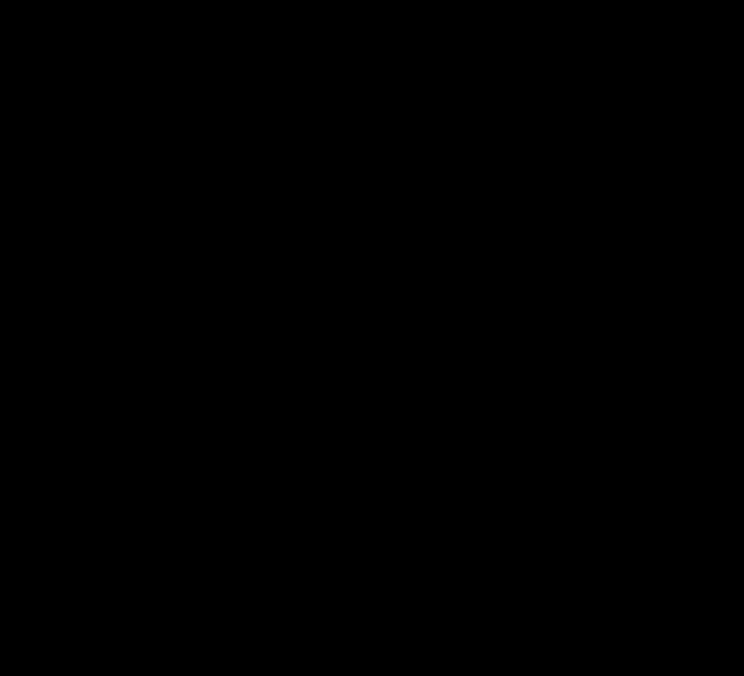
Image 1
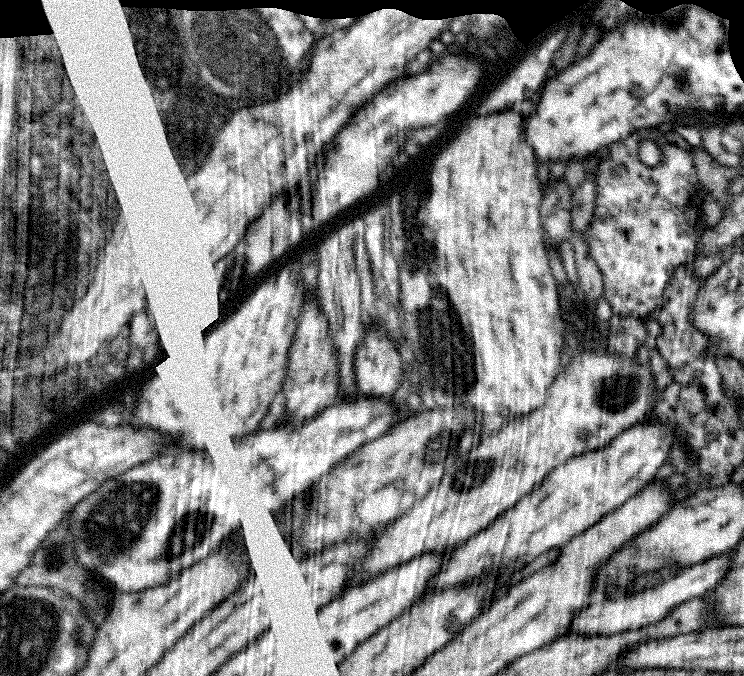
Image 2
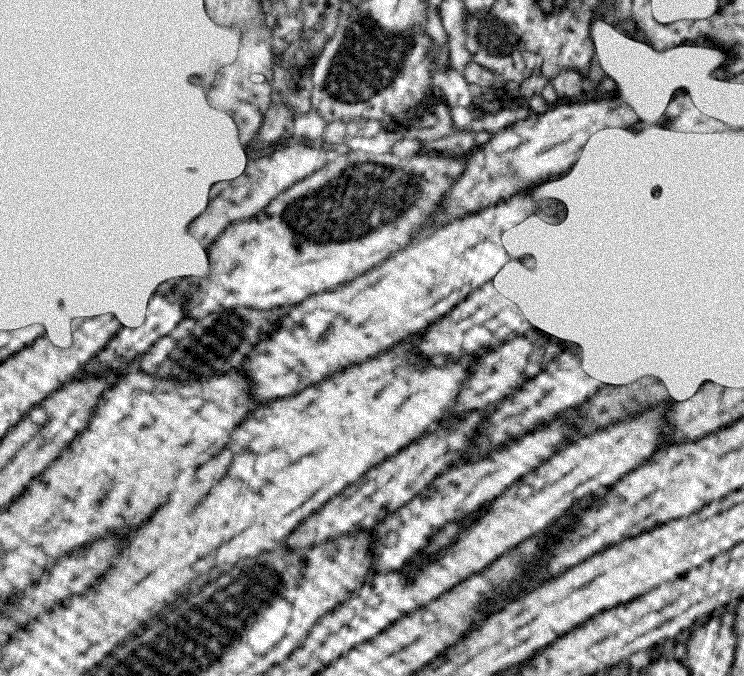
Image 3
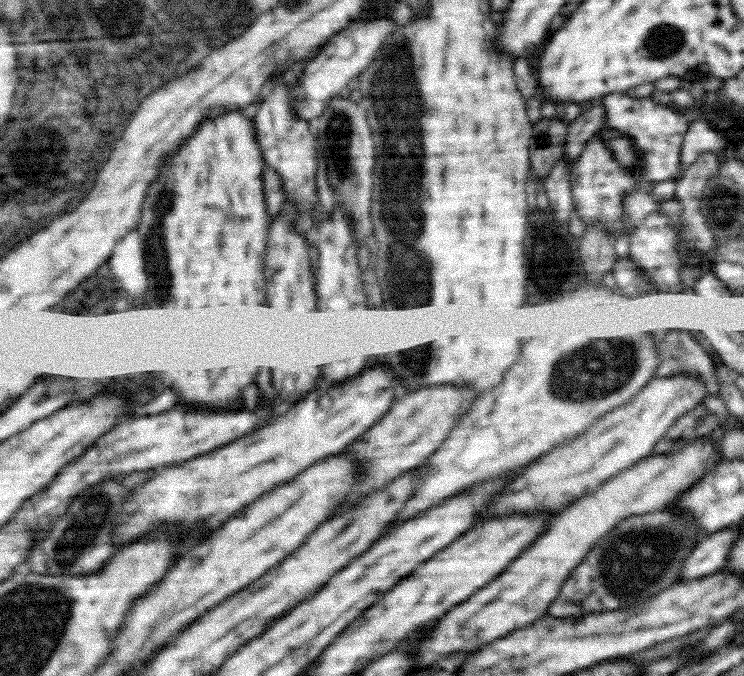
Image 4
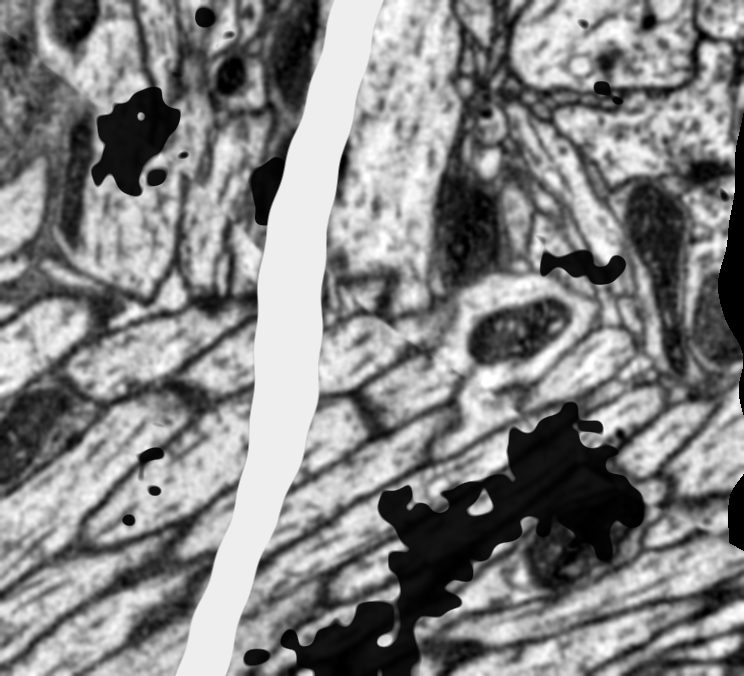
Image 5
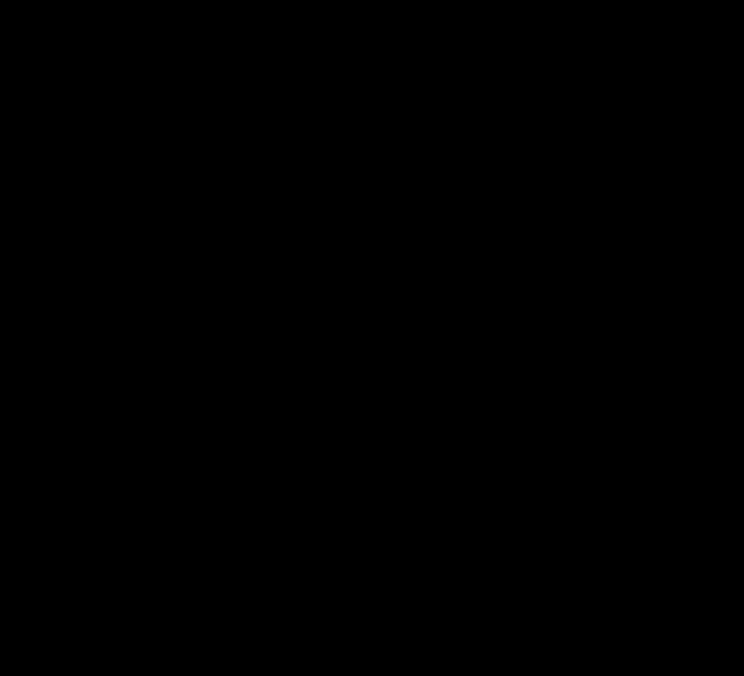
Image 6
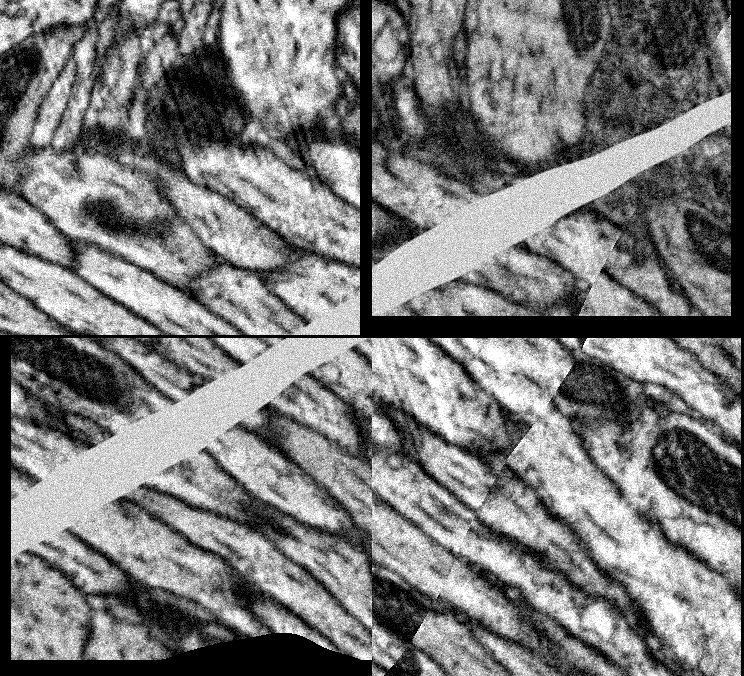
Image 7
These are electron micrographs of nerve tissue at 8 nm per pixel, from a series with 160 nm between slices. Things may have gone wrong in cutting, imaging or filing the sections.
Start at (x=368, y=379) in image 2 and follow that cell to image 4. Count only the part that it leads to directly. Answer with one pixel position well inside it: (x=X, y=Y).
(x=342, y=303)

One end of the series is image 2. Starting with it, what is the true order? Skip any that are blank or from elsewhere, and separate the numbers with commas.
2, 4, 5, 7, 3

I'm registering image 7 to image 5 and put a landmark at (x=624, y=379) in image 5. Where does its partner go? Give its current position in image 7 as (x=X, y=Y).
(x=12, y=272)

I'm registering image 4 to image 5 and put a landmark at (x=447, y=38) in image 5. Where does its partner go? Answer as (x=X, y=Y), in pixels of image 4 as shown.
(x=506, y=39)

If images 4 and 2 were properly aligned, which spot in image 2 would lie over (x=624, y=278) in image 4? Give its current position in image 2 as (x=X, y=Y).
(x=653, y=317)

